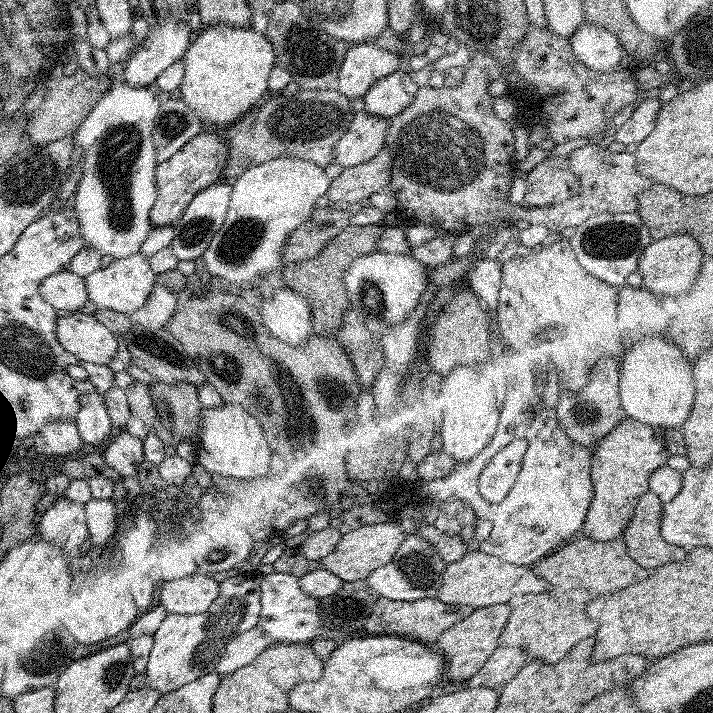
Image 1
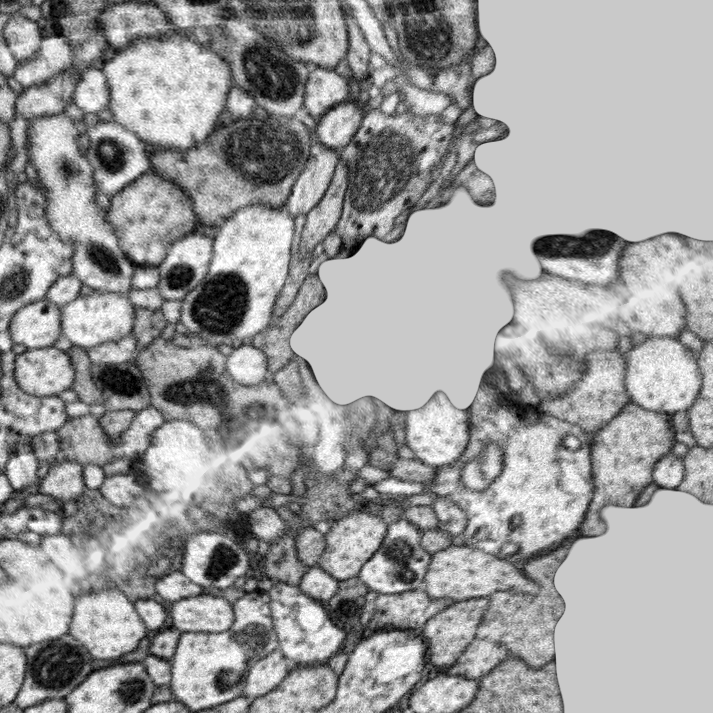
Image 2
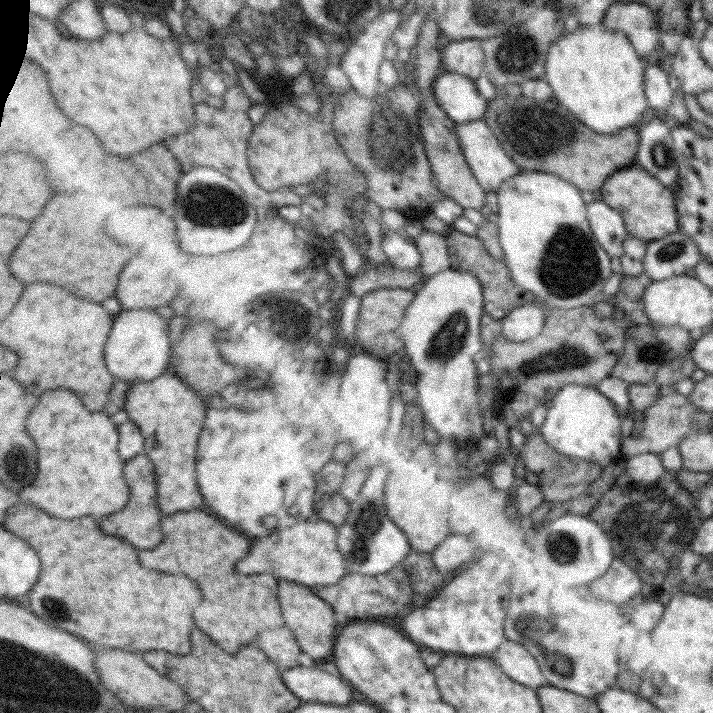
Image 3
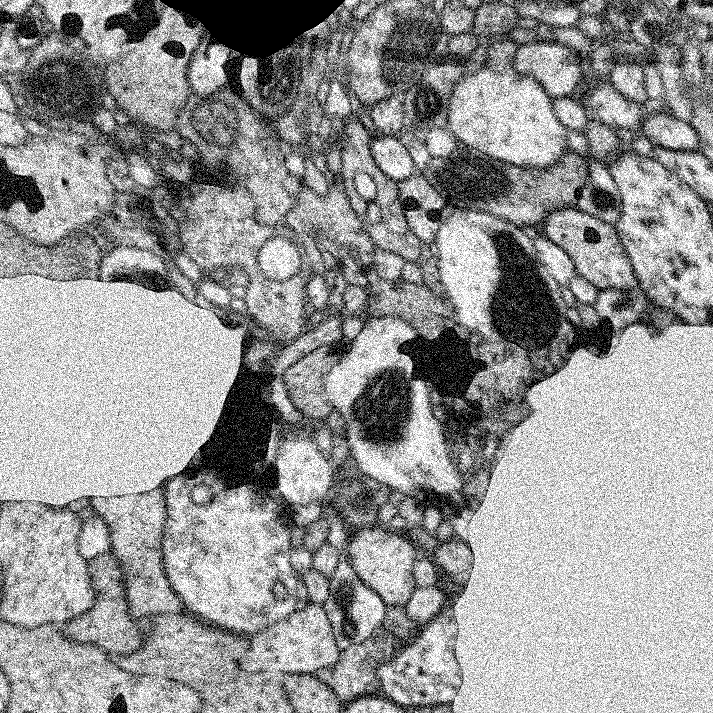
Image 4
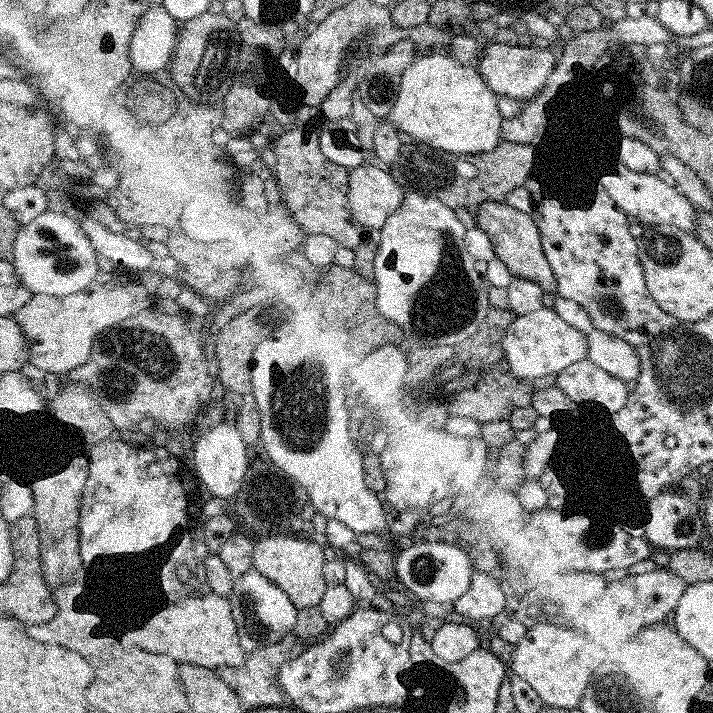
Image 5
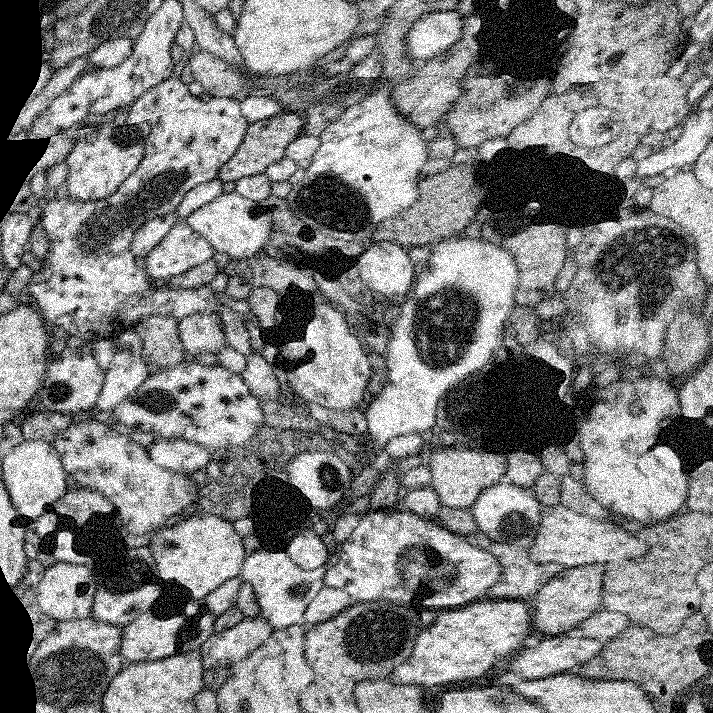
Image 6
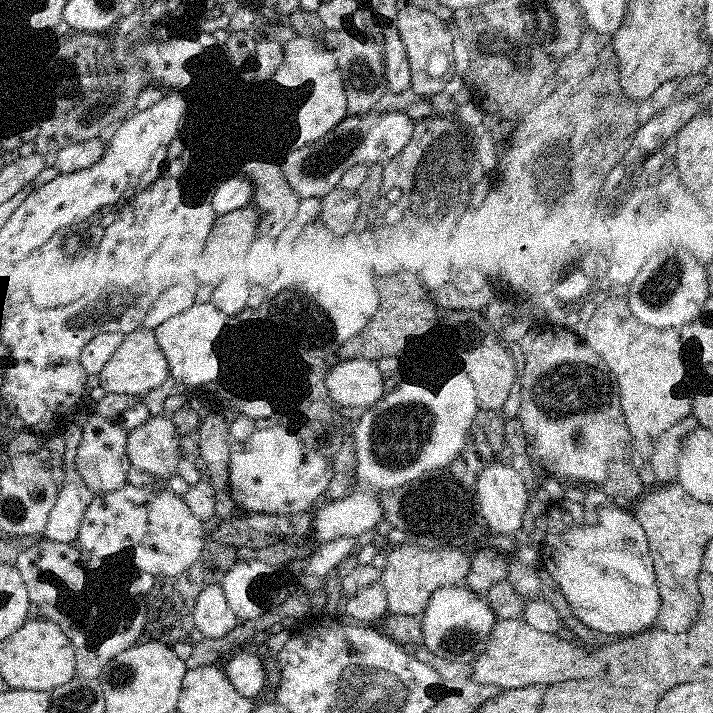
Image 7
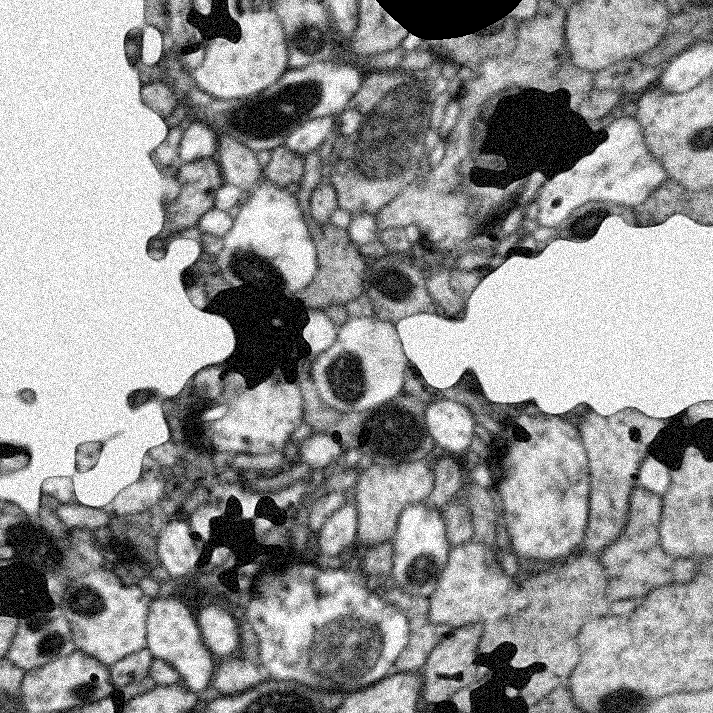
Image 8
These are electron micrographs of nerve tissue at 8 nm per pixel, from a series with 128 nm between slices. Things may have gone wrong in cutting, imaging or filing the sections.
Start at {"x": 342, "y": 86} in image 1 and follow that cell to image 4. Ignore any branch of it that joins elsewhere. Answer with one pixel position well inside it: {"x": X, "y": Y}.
{"x": 387, "y": 116}

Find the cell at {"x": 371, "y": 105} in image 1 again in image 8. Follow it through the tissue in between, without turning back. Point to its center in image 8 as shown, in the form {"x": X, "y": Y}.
{"x": 257, "y": 123}

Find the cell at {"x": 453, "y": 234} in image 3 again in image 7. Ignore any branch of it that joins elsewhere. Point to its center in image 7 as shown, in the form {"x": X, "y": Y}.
{"x": 408, "y": 313}

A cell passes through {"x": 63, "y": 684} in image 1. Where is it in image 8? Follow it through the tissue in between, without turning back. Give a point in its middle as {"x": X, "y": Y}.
{"x": 80, "y": 679}

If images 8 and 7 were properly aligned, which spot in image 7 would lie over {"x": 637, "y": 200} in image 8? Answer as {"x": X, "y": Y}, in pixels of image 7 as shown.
{"x": 708, "y": 259}

